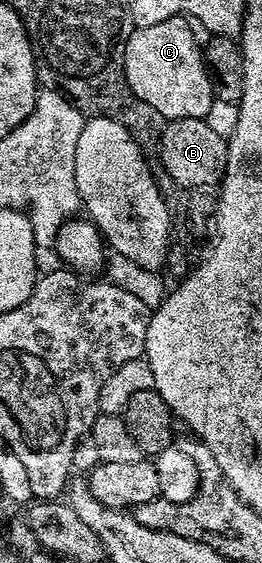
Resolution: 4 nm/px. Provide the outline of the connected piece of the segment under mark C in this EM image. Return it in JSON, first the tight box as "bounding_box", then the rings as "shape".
{"bounding_box":[123,20,215,120],"shape":[[[170,20],[163,23],[151,24],[150,26],[142,25],[139,30],[135,31],[133,35],[125,42],[125,74],[123,70],[123,81],[126,86],[129,87],[129,91],[132,92],[135,97],[142,102],[145,106],[148,106],[153,111],[154,115],[160,116],[162,119],[172,120],[175,118],[205,118],[208,115],[209,105],[214,105],[215,99],[213,97],[212,86],[209,83],[209,71],[206,70],[205,58],[201,50],[197,47],[197,42],[193,39],[193,34],[184,26],[184,21]]]}

